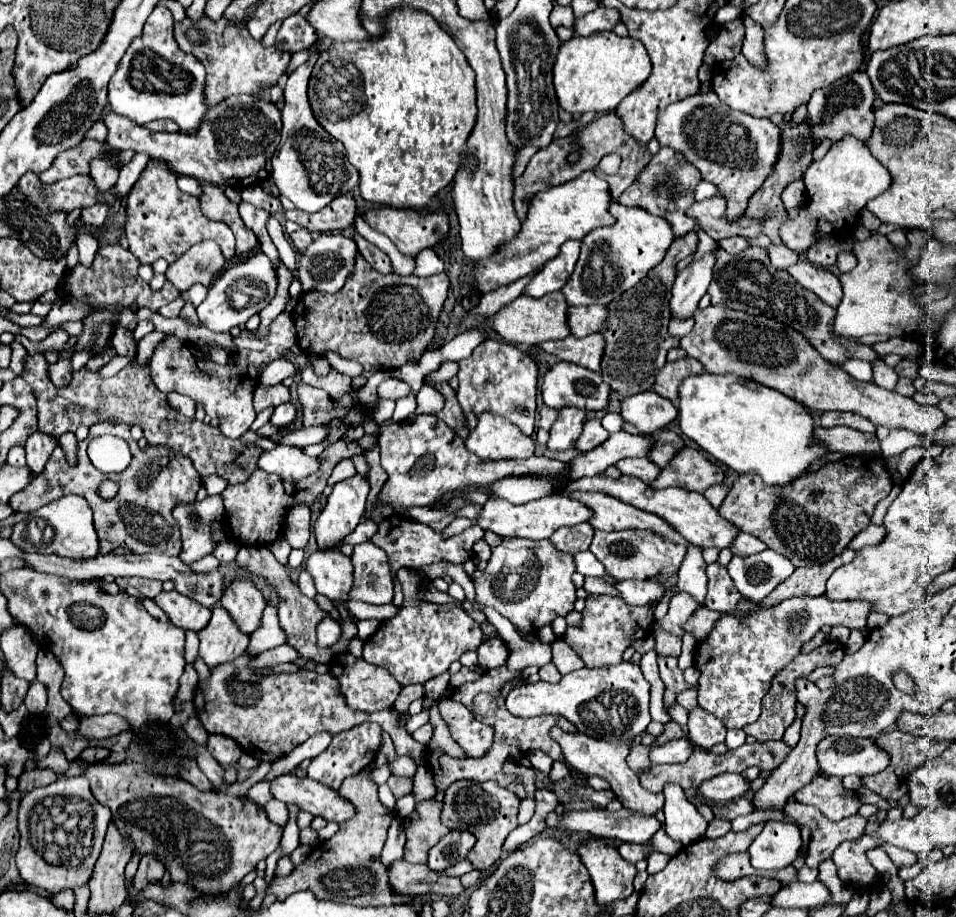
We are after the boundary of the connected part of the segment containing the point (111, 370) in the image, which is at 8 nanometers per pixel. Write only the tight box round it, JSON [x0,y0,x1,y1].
[99,356,135,378]

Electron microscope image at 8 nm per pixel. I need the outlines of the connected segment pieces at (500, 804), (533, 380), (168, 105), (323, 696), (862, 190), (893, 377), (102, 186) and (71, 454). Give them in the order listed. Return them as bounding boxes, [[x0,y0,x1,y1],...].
[[441,780,519,870],[457,340,537,436],[107,6,207,132],[193,654,425,762],[779,136,891,256],[873,356,897,388],[90,158,120,192],[59,432,77,464]]

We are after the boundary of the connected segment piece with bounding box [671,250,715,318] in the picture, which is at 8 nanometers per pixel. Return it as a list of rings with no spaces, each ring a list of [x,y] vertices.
[[[715,250],[707,252],[703,258],[699,258],[699,262],[691,262],[677,274],[671,298],[671,312],[675,316],[679,318],[693,316],[701,296],[709,288],[713,264],[715,264]]]

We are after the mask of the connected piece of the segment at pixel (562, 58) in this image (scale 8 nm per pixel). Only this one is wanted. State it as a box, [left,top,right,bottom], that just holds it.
[553,32,651,114]

